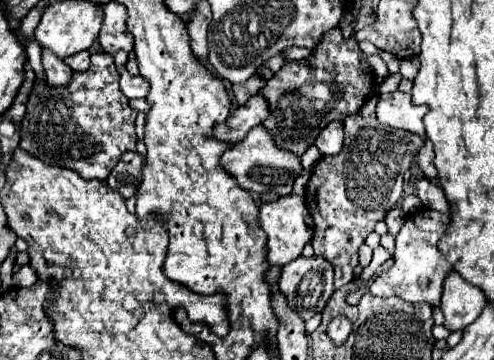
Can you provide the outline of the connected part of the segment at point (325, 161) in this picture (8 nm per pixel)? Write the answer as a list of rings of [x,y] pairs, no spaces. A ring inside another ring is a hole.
[[[370,99],[360,113],[344,121],[344,149],[338,155],[324,155],[314,165],[306,185],[306,205],[314,217],[314,255],[332,263],[334,287],[342,287],[354,279],[352,271],[358,265],[358,247],[374,231],[374,225],[394,209],[402,195],[402,173],[422,147],[420,135],[382,127],[374,119],[374,107],[376,99]]]

